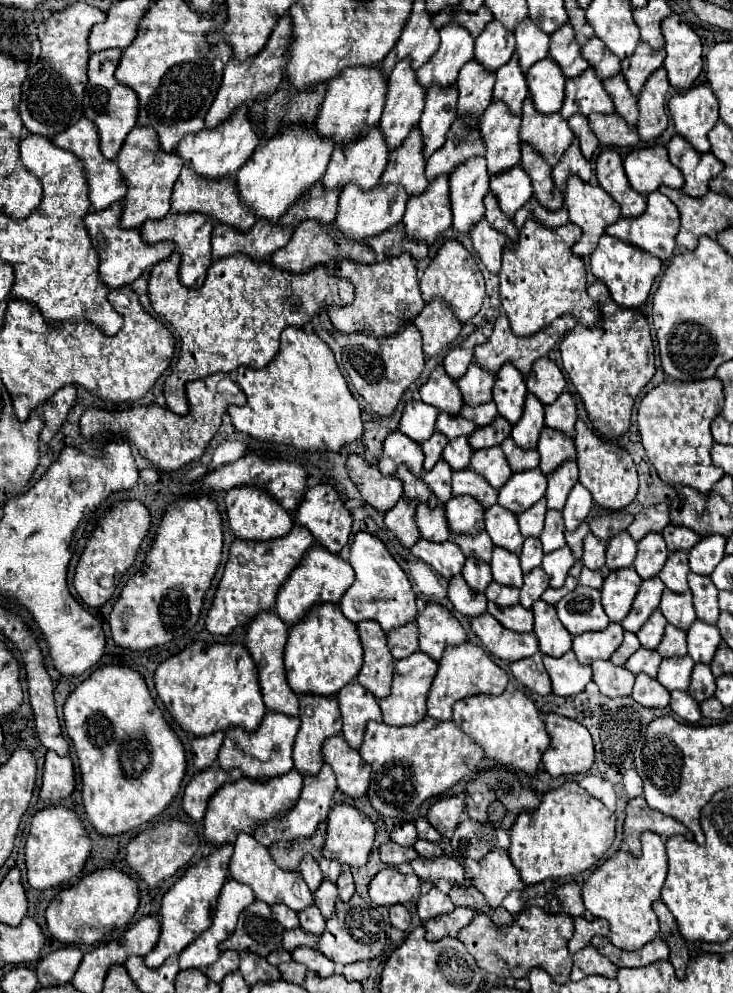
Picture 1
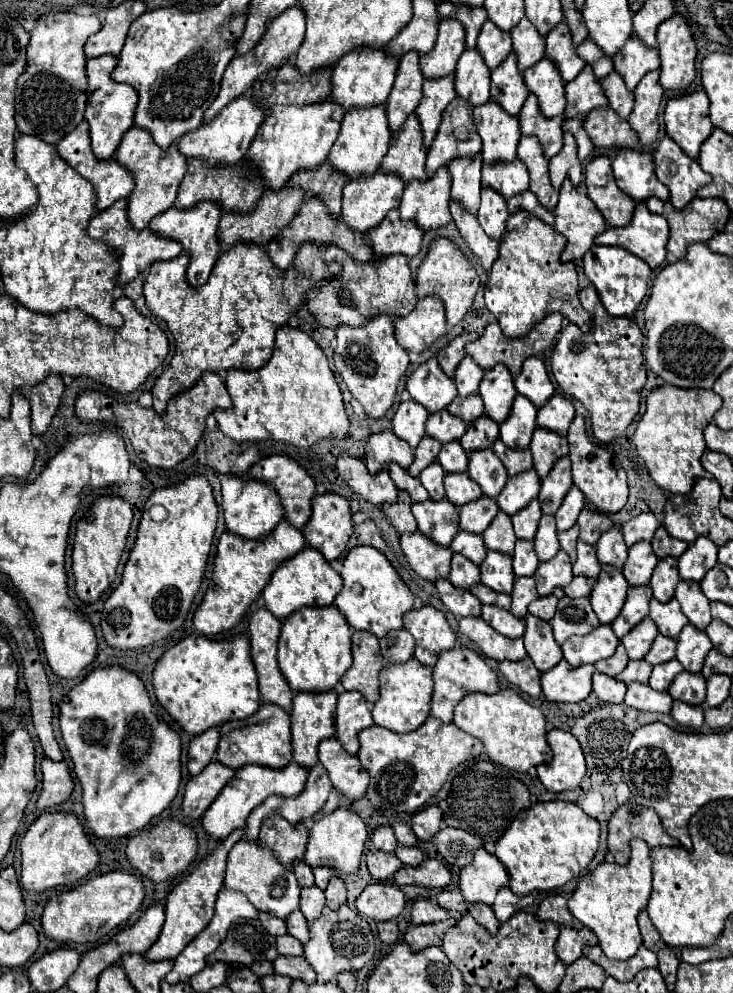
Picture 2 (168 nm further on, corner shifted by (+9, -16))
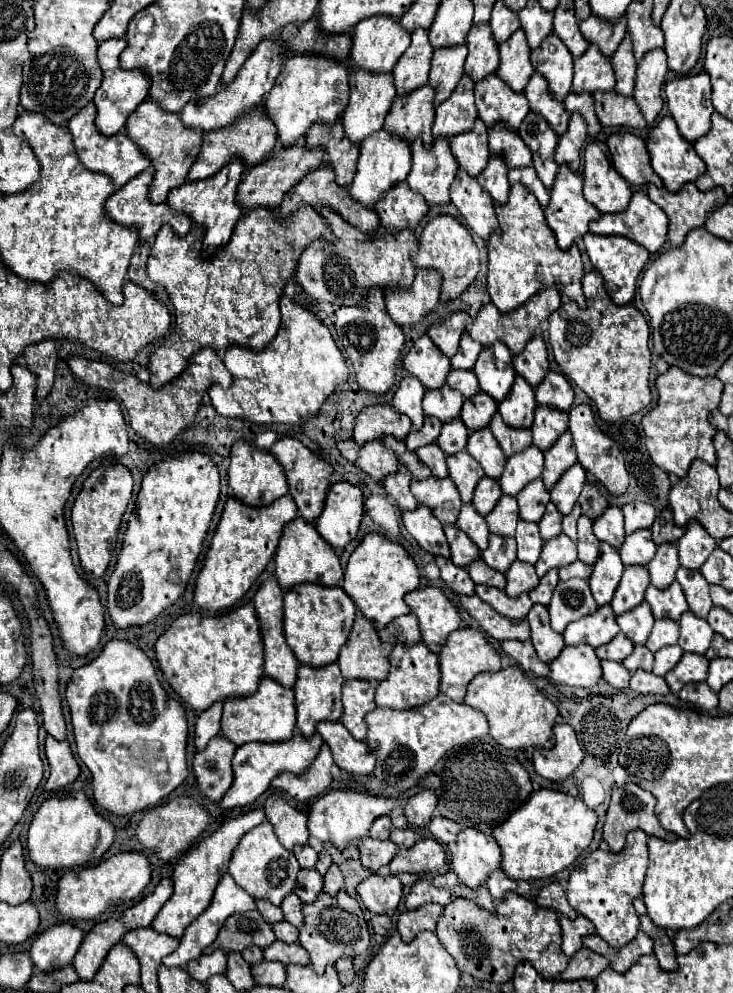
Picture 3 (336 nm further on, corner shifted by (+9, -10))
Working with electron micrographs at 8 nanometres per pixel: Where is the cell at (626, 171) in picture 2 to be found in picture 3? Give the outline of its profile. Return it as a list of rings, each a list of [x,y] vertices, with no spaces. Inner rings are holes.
[[[615,132],[607,138],[607,146],[613,158],[615,170],[631,186],[645,186],[645,184],[663,186],[661,178],[651,168],[649,152],[645,148],[645,142],[639,136],[631,132]]]

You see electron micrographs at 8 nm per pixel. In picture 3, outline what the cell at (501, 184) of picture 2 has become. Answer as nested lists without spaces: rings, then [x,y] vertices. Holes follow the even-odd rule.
[[[493,126],[493,130],[489,130],[489,152],[491,156],[501,156],[509,170],[531,166],[531,152],[519,134],[505,130],[505,126]]]

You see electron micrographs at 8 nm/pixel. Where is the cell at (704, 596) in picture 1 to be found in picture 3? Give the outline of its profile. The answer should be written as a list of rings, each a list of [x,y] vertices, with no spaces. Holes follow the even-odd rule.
[[[679,568],[677,570],[677,582],[681,584],[681,588],[685,592],[689,610],[699,618],[707,618],[713,604],[709,598],[709,584],[705,582],[703,574],[699,570]]]

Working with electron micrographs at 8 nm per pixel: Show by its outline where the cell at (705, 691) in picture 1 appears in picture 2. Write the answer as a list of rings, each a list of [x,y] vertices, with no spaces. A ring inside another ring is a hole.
[[[679,672],[669,686],[669,694],[673,700],[683,700],[687,704],[703,704],[705,702],[705,678],[693,672]]]

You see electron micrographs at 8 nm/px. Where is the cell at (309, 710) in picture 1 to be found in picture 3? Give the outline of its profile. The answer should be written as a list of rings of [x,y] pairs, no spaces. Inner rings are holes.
[[[329,664],[323,668],[299,666],[297,682],[295,682],[295,706],[297,706],[297,730],[303,738],[311,738],[315,734],[315,726],[323,720],[339,720],[343,714],[341,706],[341,688],[345,680],[339,672],[337,664]]]

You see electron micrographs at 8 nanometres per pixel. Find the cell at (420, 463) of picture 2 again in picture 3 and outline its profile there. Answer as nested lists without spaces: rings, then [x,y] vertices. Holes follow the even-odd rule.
[[[427,416],[423,428],[417,430],[417,432],[411,432],[409,438],[405,438],[405,446],[407,446],[411,452],[415,452],[415,450],[421,448],[421,446],[433,444],[433,442],[437,440],[439,432],[441,432],[441,426],[443,426],[443,424],[441,424],[437,418],[429,418],[429,416]]]

